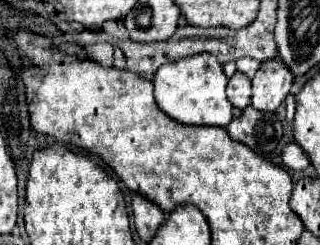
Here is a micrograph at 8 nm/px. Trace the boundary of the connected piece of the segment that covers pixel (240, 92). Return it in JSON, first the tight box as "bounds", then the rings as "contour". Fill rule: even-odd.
{"bounds":[227,73,251,109],"contour":[[[235,73],[227,85],[227,97],[233,107],[245,109],[251,101],[251,81],[243,73]]]}

